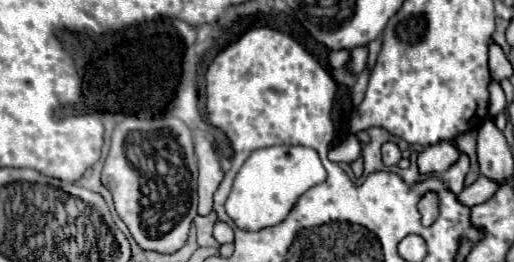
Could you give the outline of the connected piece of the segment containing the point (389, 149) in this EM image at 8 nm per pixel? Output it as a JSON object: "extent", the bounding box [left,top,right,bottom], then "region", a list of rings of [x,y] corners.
{"extent":[382,142,400,166],"region":[[[388,142],[388,144],[382,146],[382,160],[384,160],[386,166],[398,164],[398,160],[400,160],[400,150],[398,150],[398,146],[396,146],[394,142]]]}

